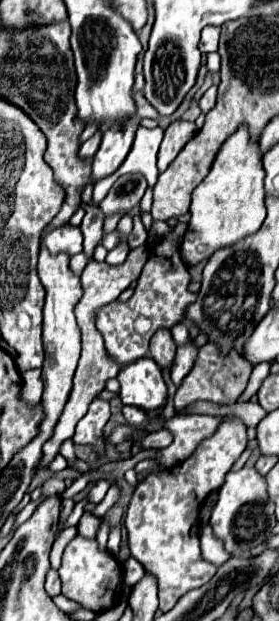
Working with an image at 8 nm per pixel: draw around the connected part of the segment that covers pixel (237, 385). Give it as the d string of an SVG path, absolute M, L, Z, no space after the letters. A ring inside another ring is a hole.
M207 343L199 349L197 361L195 361L191 373L183 379L183 383L179 385L179 389L175 393L175 409L181 411L183 407L187 407L193 401L199 401L199 399L207 399L207 401L215 401L215 403L235 403L239 399L239 395L245 391L251 371L253 371L253 365L243 361L243 357L239 357L237 353L231 353L229 357L221 359L217 347L213 343Z

